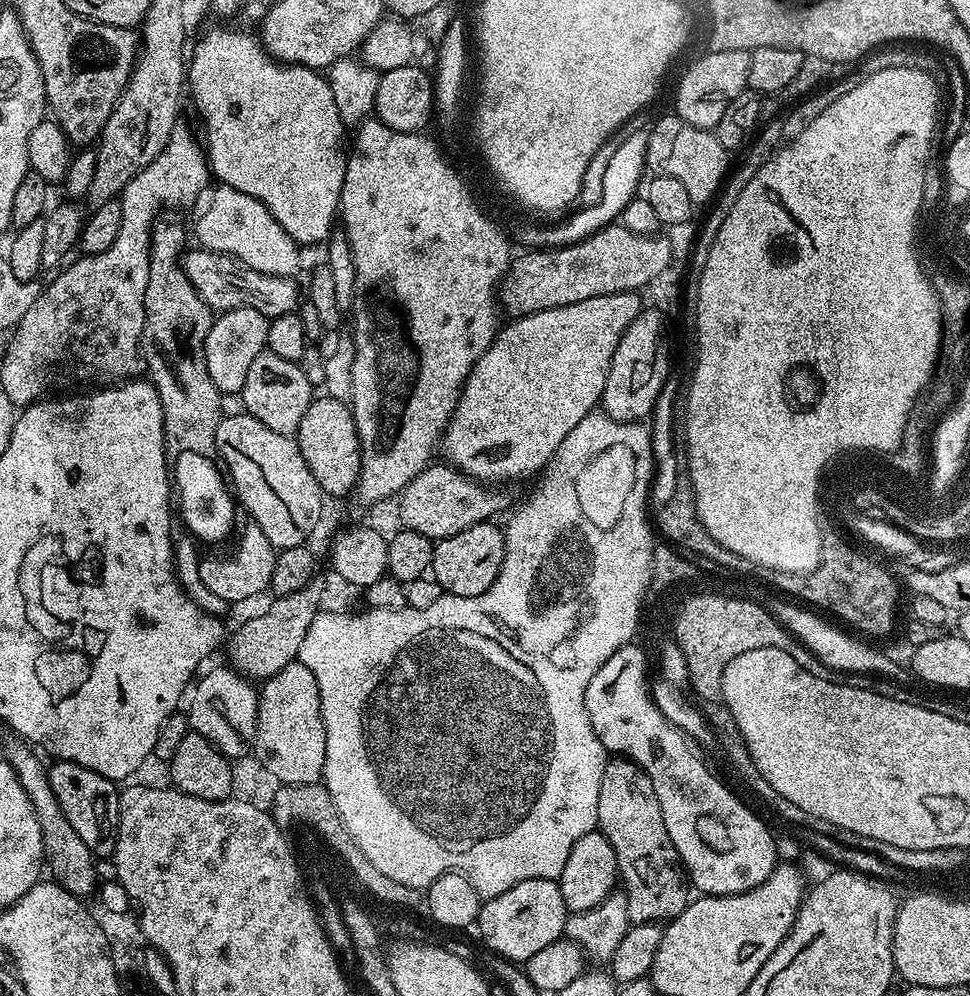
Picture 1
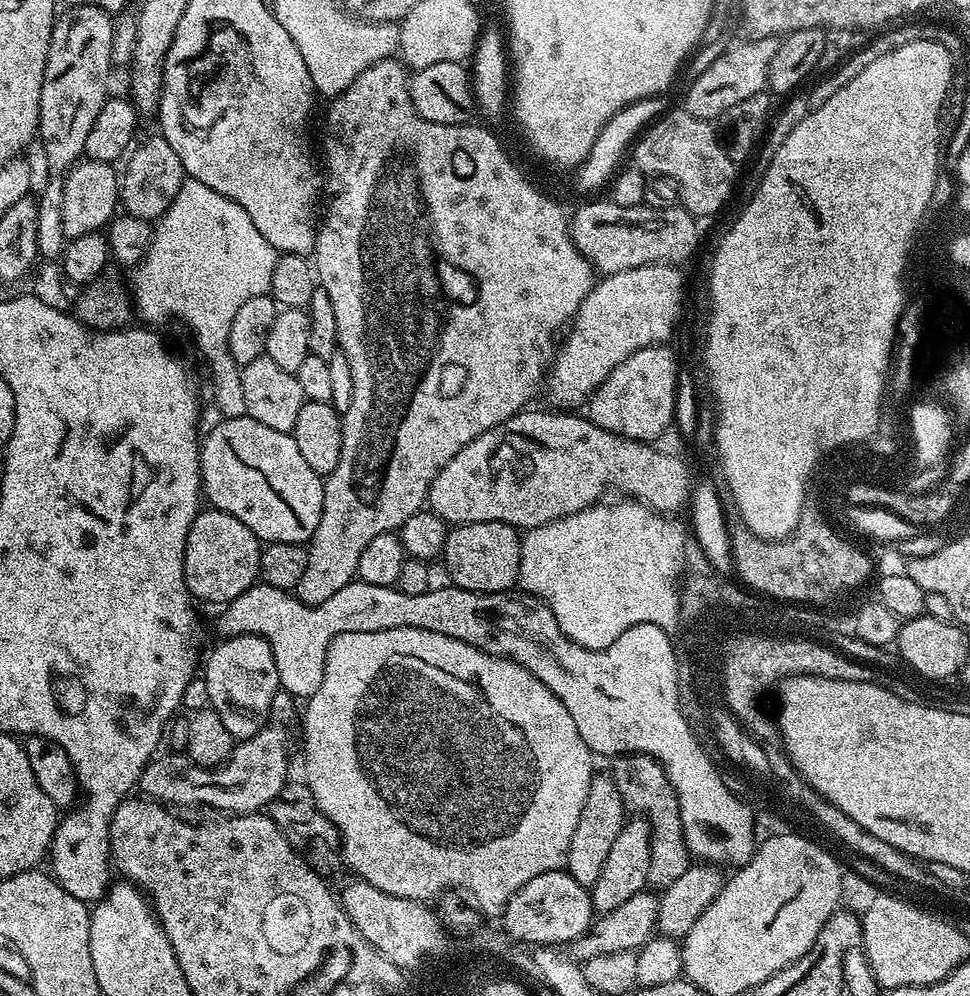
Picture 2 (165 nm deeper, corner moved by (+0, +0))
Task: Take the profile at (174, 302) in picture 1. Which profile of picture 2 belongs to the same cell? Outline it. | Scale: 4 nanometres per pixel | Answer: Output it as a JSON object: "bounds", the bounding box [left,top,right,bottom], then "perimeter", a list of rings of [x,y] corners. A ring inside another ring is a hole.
{"bounds":[120,136,186,222],"perimeter":[[[163,136],[154,137],[139,144],[127,155],[124,172],[122,168],[120,183],[120,201],[123,211],[138,220],[154,222],[164,216],[171,202],[184,184],[186,173],[178,154],[174,154],[170,144]]]}

